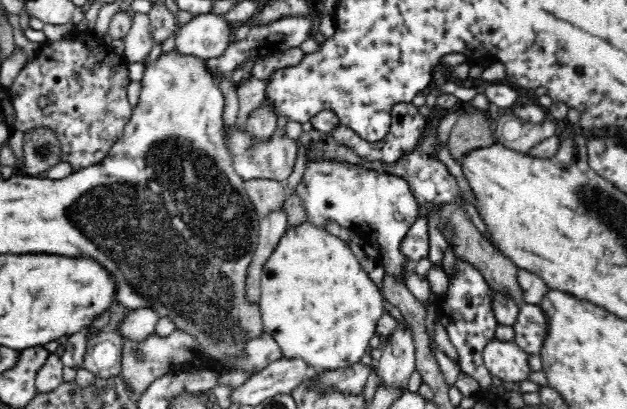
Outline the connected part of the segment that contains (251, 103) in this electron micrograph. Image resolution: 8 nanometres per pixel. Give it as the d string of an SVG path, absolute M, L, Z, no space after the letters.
M245 76L241 84L237 85L239 111L237 113L236 127L245 131L249 115L264 101L268 82L255 79L253 76Z

